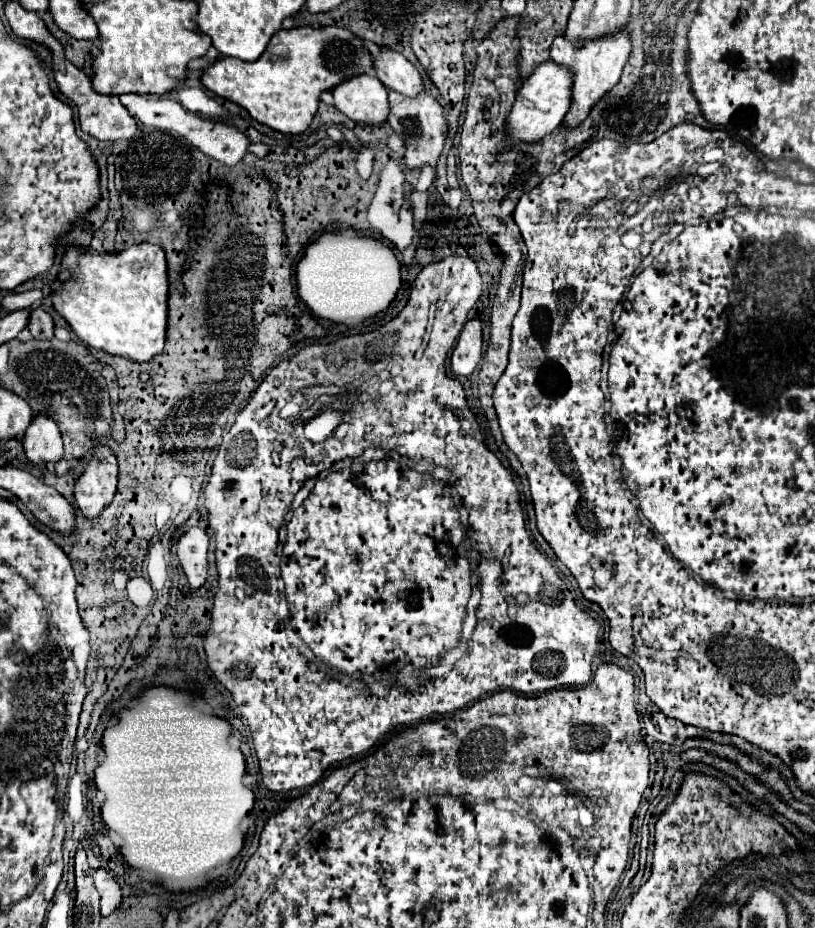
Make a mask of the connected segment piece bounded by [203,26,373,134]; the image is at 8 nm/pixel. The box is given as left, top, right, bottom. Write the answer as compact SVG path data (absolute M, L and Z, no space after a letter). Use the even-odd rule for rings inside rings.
M291 28L277 32L255 62L219 58L203 74L203 84L217 96L245 108L253 120L283 134L303 134L311 126L323 92L343 80L373 70L373 54L365 42L347 28Z

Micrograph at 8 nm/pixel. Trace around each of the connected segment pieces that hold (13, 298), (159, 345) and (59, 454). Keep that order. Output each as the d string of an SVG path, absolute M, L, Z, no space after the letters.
M29 290L29 292L21 292L21 294L7 294L1 302L1 308L7 314L11 310L23 310L23 308L39 306L41 300L43 300L41 290Z
M143 242L143 244L135 244L135 246L127 248L127 250L123 250L121 254L105 254L105 256L101 256L101 254L87 254L87 252L83 252L83 250L71 248L71 250L67 250L61 266L63 266L63 270L69 270L71 276L61 284L61 288L57 288L57 290L51 292L53 306L55 306L55 310L67 320L67 324L71 326L71 330L77 334L77 338L79 338L81 342L85 342L85 344L91 346L91 348L103 350L103 352L107 352L107 354L125 356L125 358L135 360L135 362L149 362L149 360L153 360L155 356L159 356L159 354L163 352L165 338L167 338L167 308L169 308L169 304L167 304L167 300L169 300L169 274L167 274L167 258L165 258L163 246Z
M47 416L33 418L23 440L23 448L29 462L35 466L39 466L39 458L43 466L57 464L63 458L63 440L57 424Z

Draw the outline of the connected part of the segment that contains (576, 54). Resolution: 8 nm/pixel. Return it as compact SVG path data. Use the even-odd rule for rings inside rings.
M625 26L613 34L605 34L601 38L591 38L591 40L567 40L567 36L557 36L555 42L551 44L551 60L557 64L565 64L573 70L575 82L573 82L573 102L571 108L563 120L567 128L577 126L579 122L585 120L587 112L591 106L607 92L611 90L621 76L623 66L627 64L631 54L631 28Z

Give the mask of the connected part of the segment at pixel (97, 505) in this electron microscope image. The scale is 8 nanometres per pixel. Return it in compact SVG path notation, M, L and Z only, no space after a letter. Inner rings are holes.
M99 446L85 474L75 482L75 502L87 520L97 520L111 504L117 488L117 460L109 448Z

